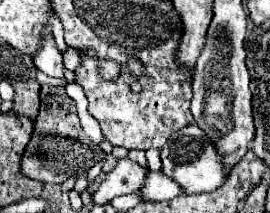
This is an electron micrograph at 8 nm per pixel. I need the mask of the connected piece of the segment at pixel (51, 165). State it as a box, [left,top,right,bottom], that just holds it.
[22,86,98,184]

